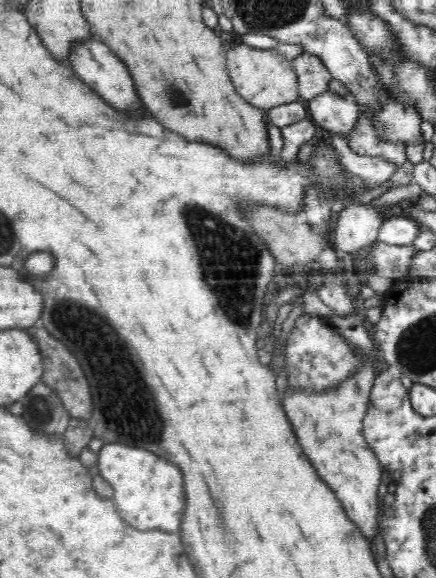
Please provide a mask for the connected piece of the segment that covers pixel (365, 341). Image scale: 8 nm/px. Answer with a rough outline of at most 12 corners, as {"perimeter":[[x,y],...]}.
{"perimeter":[[355,311],[330,318],[363,368],[283,410],[362,535],[379,526],[384,471],[363,435],[376,345]]}

